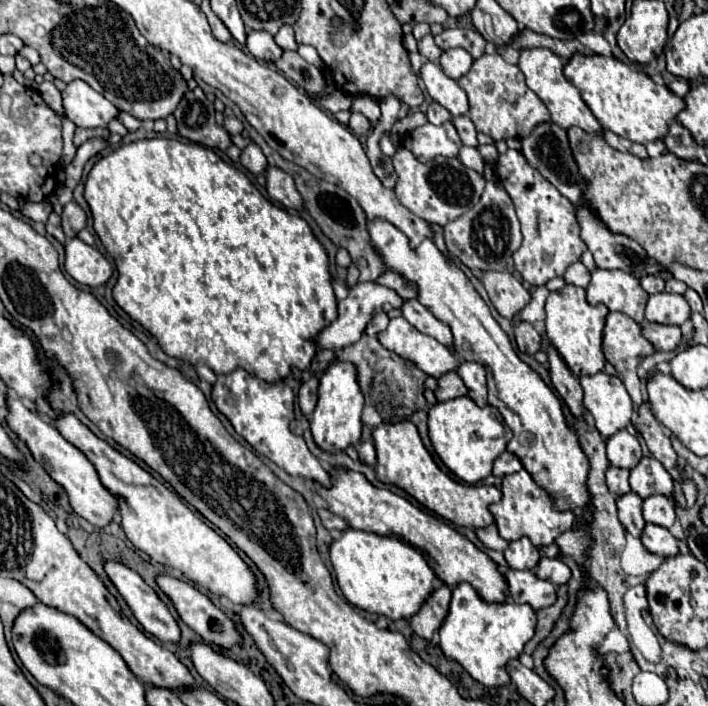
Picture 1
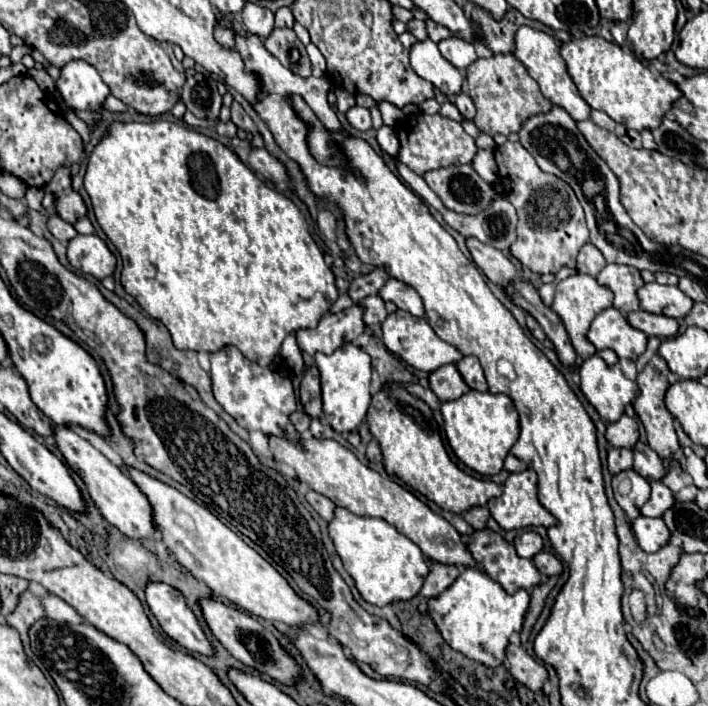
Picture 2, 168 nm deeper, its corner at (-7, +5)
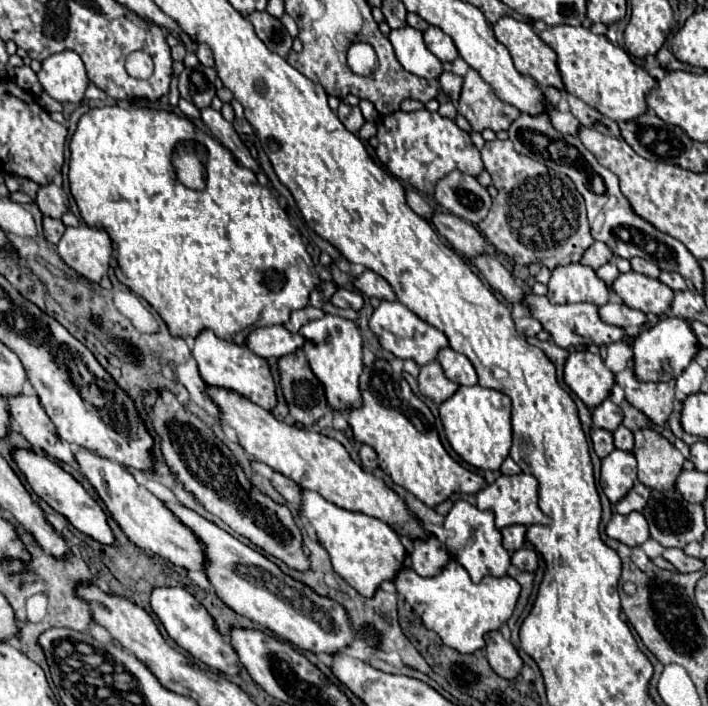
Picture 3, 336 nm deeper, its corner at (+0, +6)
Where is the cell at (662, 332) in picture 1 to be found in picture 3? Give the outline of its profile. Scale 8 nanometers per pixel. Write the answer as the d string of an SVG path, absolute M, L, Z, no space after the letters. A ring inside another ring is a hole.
M613 297L609 303L605 303L605 305L599 307L599 317L601 317L601 321L617 325L617 327L621 327L621 325L637 325L637 327L641 327L647 321L645 313L627 307L617 297Z

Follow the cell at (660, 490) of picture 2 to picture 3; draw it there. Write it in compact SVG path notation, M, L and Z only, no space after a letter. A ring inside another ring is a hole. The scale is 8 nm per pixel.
M635 481L635 485L629 489L629 493L615 503L615 511L621 515L627 515L631 511L641 511L645 507L649 499L649 489L645 489L645 485L641 485L639 481Z

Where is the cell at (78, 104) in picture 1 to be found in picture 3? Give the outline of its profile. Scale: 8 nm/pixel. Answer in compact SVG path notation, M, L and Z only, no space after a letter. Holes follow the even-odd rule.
M69 49L49 55L37 73L41 87L59 103L81 103L87 89L87 73L81 57Z

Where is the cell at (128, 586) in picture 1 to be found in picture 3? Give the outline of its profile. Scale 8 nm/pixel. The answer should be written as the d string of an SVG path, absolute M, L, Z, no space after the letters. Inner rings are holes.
M159 587L159 589L155 589L153 595L151 595L151 609L161 619L161 623L165 625L169 637L179 647L189 651L195 659L203 661L211 669L217 669L217 671L221 671L223 675L229 675L229 677L239 673L241 667L239 667L237 651L219 633L213 617L207 613L207 609L187 589L183 589L183 587Z

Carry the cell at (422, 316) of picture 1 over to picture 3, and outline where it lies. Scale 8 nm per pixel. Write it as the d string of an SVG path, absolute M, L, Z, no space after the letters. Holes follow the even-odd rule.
M365 269L359 277L355 277L353 281L355 289L361 293L361 295L367 295L367 297L377 297L377 299L385 299L389 297L389 301L395 301L395 293L391 289L391 285L377 273Z

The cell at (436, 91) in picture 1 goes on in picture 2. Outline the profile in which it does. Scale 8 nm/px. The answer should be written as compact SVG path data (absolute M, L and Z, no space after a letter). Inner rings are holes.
M432 40L416 42L412 46L410 64L420 78L434 84L450 100L462 92L462 74L440 54Z

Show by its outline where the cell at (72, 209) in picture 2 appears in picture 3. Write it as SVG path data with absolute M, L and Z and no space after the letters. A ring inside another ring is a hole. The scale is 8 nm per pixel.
M55 183L41 185L37 195L35 195L35 203L37 203L37 207L41 209L43 215L57 217L57 219L69 209L67 193L59 185L55 185Z

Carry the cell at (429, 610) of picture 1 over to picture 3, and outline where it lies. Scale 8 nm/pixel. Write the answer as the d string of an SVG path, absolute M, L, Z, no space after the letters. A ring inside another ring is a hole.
M429 535L427 539L413 539L413 551L409 553L409 559L411 559L411 567L419 575L429 577L441 571L445 561L449 561L449 553L445 549L445 543Z

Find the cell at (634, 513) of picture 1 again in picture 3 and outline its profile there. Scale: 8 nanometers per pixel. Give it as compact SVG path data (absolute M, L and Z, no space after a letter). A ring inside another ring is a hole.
M613 449L603 461L601 461L601 479L599 485L603 487L603 493L611 503L617 503L637 479L637 461L633 453Z

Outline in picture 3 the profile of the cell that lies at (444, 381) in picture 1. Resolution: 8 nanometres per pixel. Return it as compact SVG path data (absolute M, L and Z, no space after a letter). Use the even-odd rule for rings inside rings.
M431 361L427 365L421 367L421 373L417 377L419 381L419 391L421 395L429 397L435 403L443 403L445 399L449 399L459 385L453 385L453 381L449 381L441 369L441 365L437 365L437 361Z

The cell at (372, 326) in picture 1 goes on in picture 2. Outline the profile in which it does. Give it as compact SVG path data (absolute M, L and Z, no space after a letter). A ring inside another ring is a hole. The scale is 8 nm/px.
M368 296L362 300L362 306L364 306L363 320L365 324L381 333L382 320L388 316L384 300L380 296Z

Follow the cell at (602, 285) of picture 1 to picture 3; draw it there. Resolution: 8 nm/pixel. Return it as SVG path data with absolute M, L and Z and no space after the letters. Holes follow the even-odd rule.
M607 263L607 265L603 265L603 267L597 269L597 275L599 275L607 285L611 285L611 283L619 277L619 271L617 271L617 267L615 267L613 263Z

